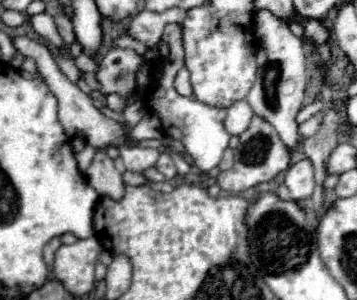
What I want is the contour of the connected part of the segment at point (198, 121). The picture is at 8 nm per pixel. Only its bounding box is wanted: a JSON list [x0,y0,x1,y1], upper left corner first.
[150,24,230,172]

